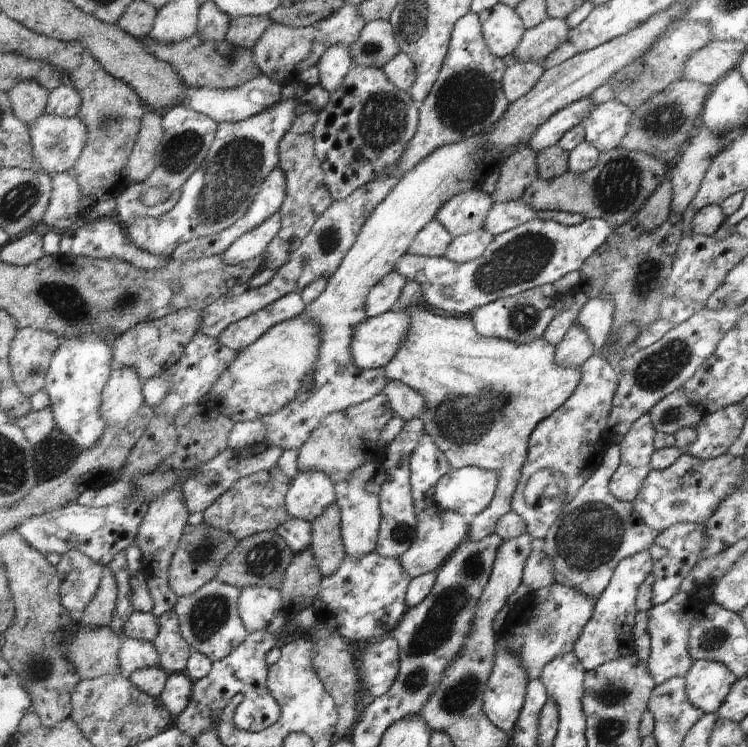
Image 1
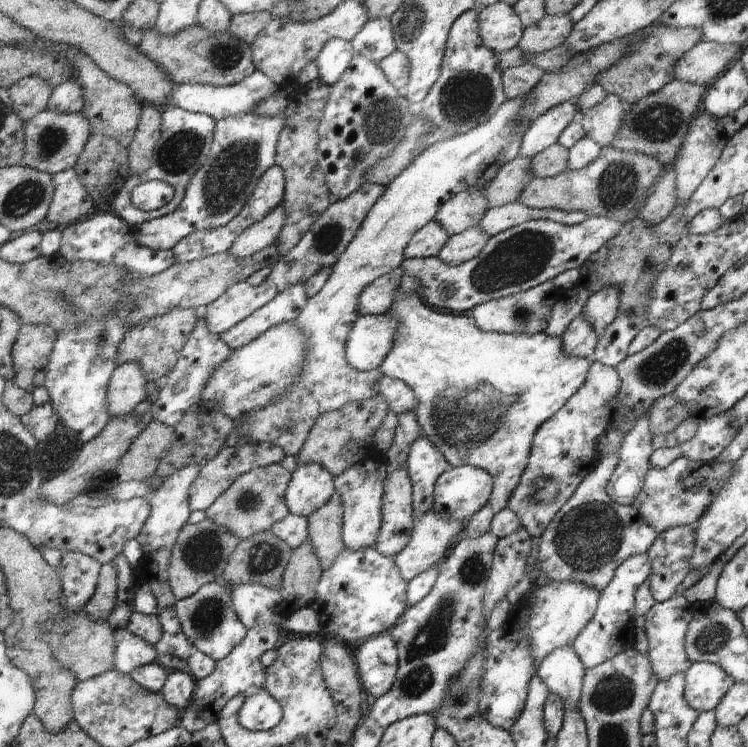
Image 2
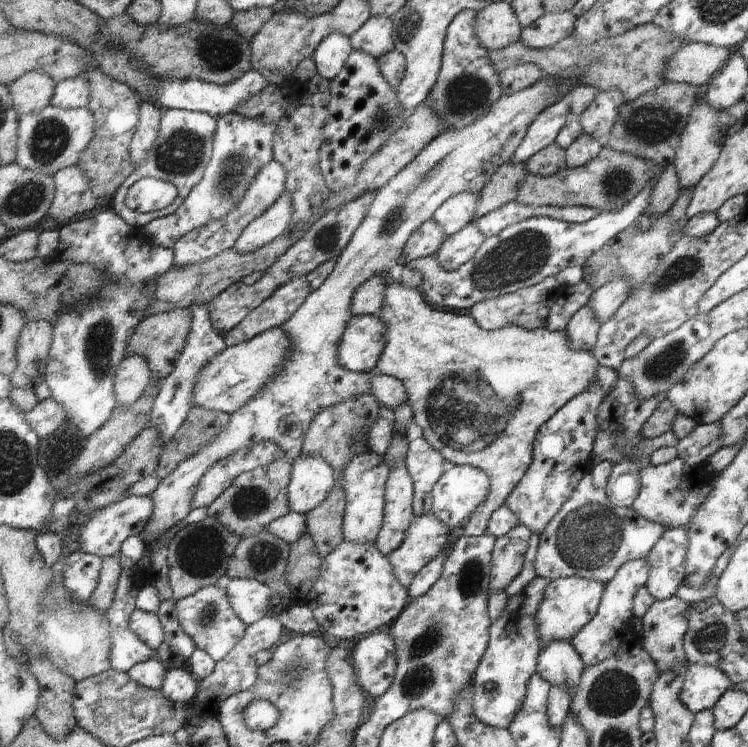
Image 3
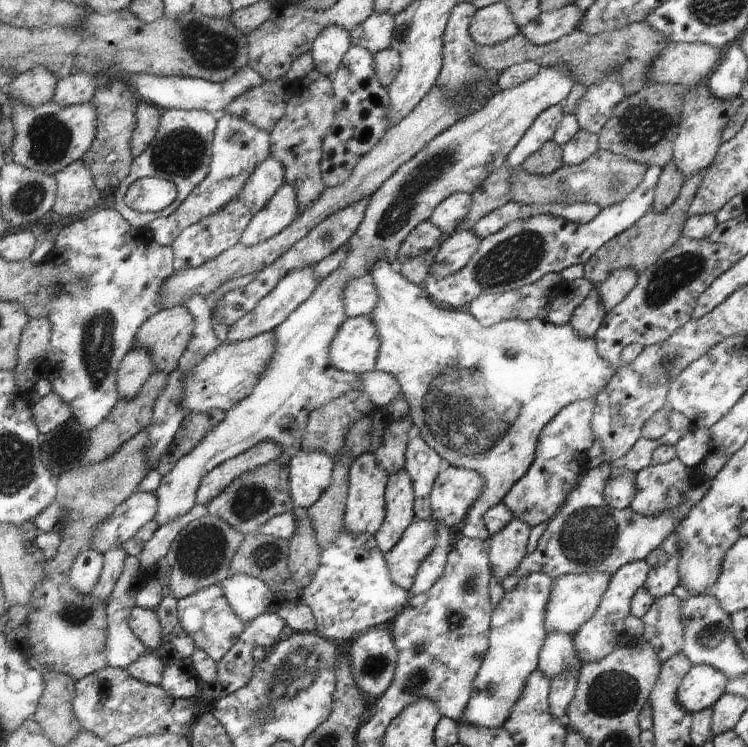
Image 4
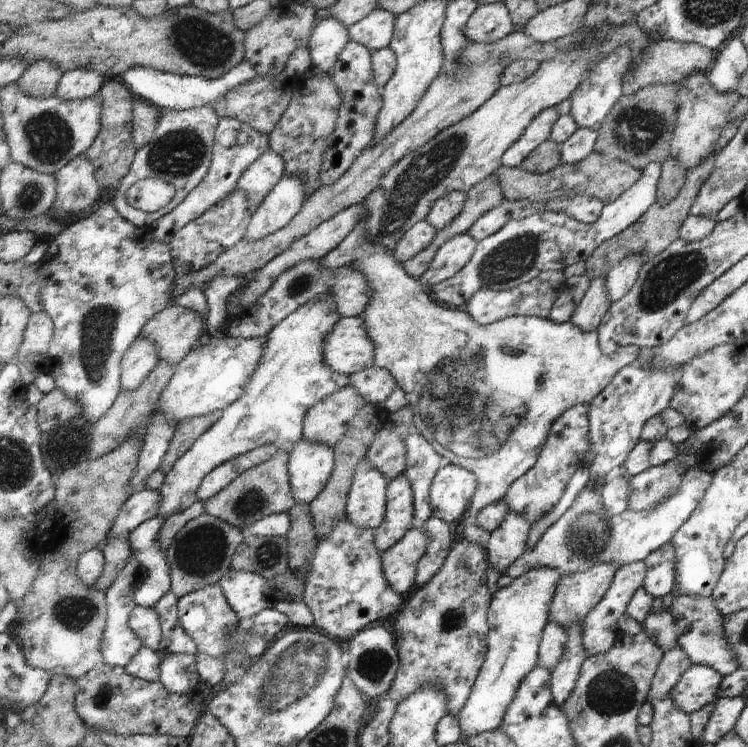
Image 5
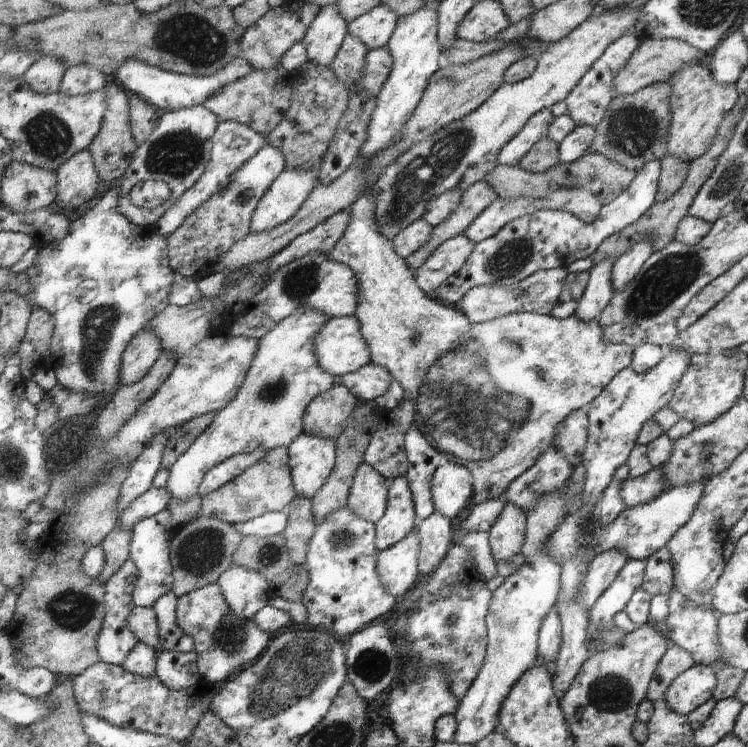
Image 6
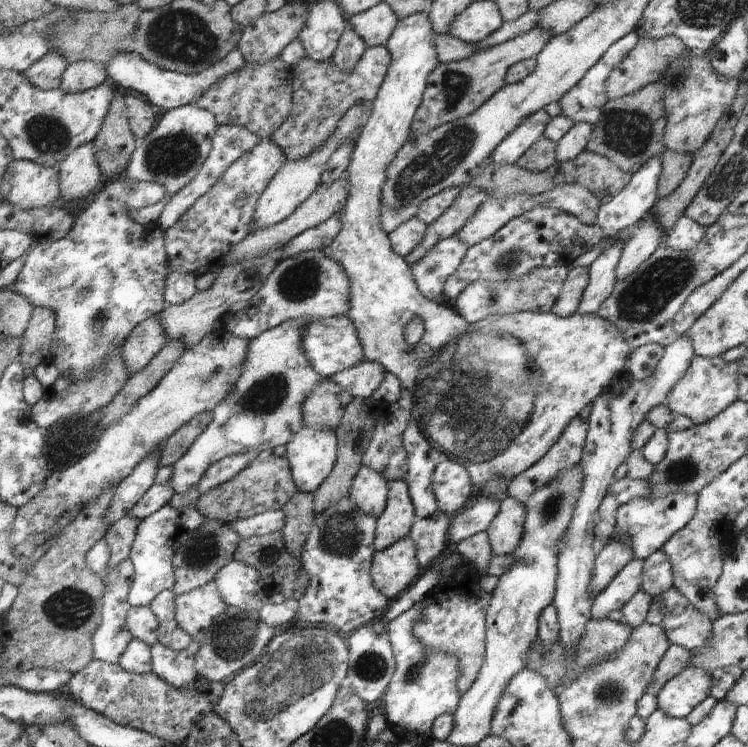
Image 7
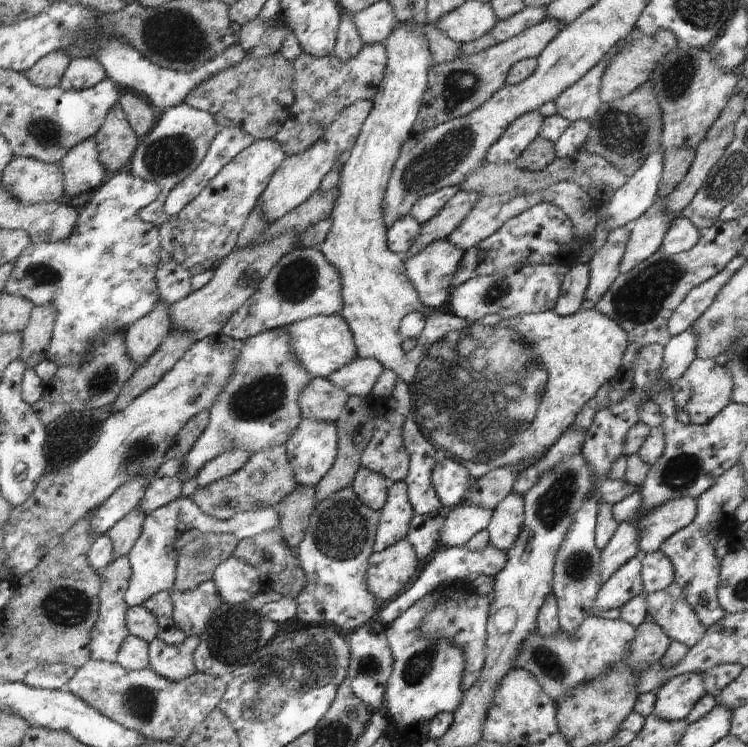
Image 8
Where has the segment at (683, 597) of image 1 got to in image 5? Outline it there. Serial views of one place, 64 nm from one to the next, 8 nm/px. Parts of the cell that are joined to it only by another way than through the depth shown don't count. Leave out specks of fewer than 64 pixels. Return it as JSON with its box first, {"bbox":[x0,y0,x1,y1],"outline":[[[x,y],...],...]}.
{"bbox":[641,593,678,654],"outline":[[[667,593],[660,599],[661,608],[650,610],[641,627],[643,632],[649,636],[649,640],[653,640],[653,644],[657,644],[661,648],[661,652],[665,654],[665,652],[678,647],[677,630],[675,630],[675,624],[673,624],[673,616],[669,614],[669,604],[671,604],[673,596]]]}

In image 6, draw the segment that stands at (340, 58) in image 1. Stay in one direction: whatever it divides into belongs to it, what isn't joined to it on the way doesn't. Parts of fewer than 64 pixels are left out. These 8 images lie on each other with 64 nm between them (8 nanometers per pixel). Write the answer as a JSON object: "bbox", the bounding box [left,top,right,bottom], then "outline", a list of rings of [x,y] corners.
{"bbox":[300,5,346,67],"outline":[[[335,5],[321,7],[311,20],[306,34],[300,41],[306,58],[317,65],[330,67],[346,34],[346,23]]]}

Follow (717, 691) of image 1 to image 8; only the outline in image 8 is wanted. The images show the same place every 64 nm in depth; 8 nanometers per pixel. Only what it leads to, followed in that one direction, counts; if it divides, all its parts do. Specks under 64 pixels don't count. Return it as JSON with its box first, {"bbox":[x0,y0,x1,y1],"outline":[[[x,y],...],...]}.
{"bbox":[652,673,704,722],"outline":[[[699,673],[672,677],[656,690],[652,714],[670,722],[684,720],[704,693]]]}

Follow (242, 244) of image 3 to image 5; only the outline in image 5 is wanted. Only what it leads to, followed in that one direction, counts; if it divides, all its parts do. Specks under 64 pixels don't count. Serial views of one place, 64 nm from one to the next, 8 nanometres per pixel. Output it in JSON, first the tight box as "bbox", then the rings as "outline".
{"bbox":[243,176,303,240],"outline":[[[283,176],[269,190],[249,219],[243,240],[261,240],[277,232],[299,212],[303,204],[303,182],[297,176]]]}

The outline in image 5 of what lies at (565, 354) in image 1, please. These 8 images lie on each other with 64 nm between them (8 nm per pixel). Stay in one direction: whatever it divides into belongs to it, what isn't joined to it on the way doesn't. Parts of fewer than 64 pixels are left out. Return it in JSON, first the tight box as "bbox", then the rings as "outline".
{"bbox":[569,274,609,332],"outline":[[[597,274],[595,278],[589,280],[589,288],[585,290],[583,298],[577,303],[569,321],[581,332],[594,331],[609,305],[609,296],[605,290],[605,275]]]}

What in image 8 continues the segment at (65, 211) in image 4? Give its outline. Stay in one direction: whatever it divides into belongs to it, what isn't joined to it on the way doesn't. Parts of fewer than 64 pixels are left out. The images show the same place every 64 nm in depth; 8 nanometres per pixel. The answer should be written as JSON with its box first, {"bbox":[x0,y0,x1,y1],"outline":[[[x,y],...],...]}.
{"bbox":[58,136,105,196],"outline":[[[94,136],[74,145],[63,156],[58,166],[64,176],[64,196],[93,191],[103,182],[105,170],[97,156]]]}

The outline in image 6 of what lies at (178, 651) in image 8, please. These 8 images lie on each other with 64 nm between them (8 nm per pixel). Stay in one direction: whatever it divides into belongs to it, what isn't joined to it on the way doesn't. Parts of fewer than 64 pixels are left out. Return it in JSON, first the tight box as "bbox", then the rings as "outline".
{"bbox":[154,649,200,691],"outline":[[[155,649],[154,676],[167,690],[185,691],[200,679],[196,672],[196,652],[181,653]]]}

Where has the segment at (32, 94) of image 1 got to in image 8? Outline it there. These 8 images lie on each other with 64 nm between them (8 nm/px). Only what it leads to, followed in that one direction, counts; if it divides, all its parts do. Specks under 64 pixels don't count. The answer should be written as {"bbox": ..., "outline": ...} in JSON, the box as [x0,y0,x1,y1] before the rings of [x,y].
{"bbox":[24,50,71,88],"outline":[[[57,50],[43,56],[24,73],[28,82],[40,88],[57,87],[71,58],[64,50]]]}

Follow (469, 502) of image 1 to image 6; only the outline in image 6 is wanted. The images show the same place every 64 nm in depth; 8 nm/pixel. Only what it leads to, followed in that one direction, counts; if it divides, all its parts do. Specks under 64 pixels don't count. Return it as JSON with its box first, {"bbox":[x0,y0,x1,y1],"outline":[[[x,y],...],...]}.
{"bbox":[430,462,472,521],"outline":[[[455,462],[441,464],[431,476],[430,494],[434,510],[456,521],[456,515],[470,500],[472,479],[463,466]]]}

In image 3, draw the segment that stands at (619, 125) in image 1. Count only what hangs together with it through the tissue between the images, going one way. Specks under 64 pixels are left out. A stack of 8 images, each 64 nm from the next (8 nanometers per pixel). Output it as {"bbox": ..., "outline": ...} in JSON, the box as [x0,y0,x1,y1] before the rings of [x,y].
{"bbox":[576,88,623,142],"outline":[[[609,88],[605,92],[597,92],[597,96],[589,99],[585,110],[576,118],[582,132],[601,142],[609,134],[609,130],[613,128],[613,122],[617,118],[617,110],[623,103],[623,97],[617,90]]]}

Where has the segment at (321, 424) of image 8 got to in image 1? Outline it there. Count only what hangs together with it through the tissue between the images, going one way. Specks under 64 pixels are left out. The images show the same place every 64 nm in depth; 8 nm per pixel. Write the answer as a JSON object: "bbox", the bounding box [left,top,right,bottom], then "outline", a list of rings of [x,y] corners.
{"bbox":[284,470,335,522],"outline":[[[317,470],[298,471],[290,480],[284,507],[289,516],[313,522],[335,500],[334,483]]]}

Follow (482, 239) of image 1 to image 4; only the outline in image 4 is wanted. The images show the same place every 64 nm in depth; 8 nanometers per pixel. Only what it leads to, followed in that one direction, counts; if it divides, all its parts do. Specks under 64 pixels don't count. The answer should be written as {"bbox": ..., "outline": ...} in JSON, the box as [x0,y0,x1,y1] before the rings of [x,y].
{"bbox":[431,229,481,278],"outline":[[[472,229],[457,230],[438,245],[431,262],[431,275],[443,278],[461,270],[477,250],[481,238]]]}

